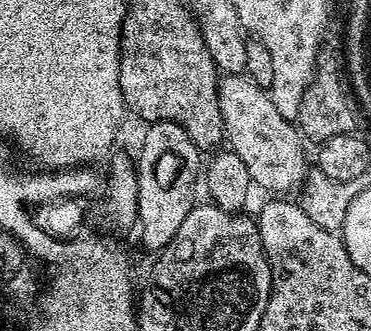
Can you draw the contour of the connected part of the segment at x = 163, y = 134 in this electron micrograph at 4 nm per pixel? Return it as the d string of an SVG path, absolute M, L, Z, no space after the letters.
M155 120L146 128L149 129L146 130L145 137L141 140L141 153L137 156L137 164L135 160L137 186L135 215L137 215L138 222L141 223L142 246L150 254L156 254L169 245L171 238L175 238L175 230L179 230L179 226L183 226L183 218L187 218L189 211L195 207L193 195L196 194L197 188L199 192L199 173L203 168L203 156L195 146L195 142L191 142L191 138L187 138L187 130L183 130L183 126L179 126L171 120Z

